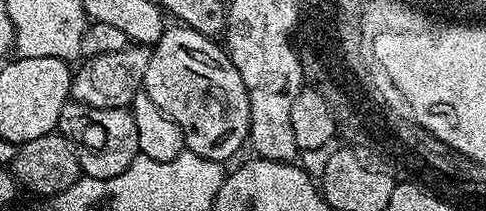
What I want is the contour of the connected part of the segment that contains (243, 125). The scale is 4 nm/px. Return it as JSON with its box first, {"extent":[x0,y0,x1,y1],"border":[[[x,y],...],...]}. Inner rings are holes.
{"extent":[143,27,249,162],"border":[[[166,27],[165,33],[152,45],[143,91],[151,98],[151,102],[155,102],[155,106],[159,106],[159,110],[163,110],[163,114],[170,116],[180,126],[185,135],[186,149],[197,156],[226,162],[225,160],[231,159],[241,147],[246,147],[249,138],[247,86],[243,86],[239,70],[235,70],[235,66],[229,61],[229,53],[216,39],[204,36],[193,28]]]}

